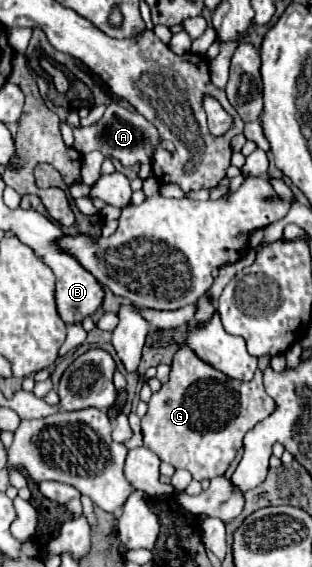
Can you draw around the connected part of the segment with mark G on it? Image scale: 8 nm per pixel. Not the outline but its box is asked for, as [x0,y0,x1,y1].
[142,343,274,481]

